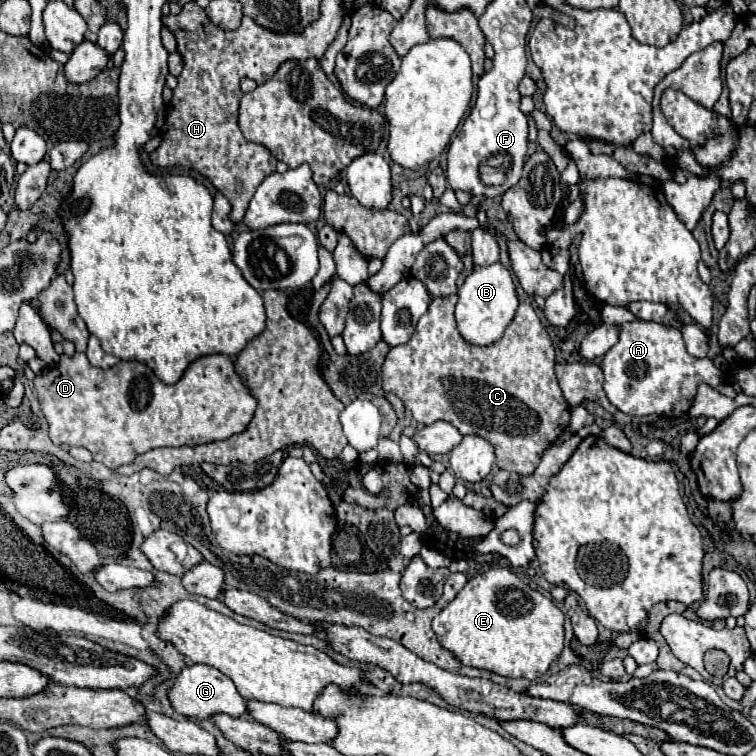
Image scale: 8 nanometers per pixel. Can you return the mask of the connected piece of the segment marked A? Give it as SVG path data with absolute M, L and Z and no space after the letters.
M633 320L619 324L617 330L619 340L605 352L601 370L605 374L603 388L609 402L625 414L681 416L691 408L697 394L697 384L705 382L709 386L719 386L727 380L709 358L695 358L687 352L683 334L675 326Z

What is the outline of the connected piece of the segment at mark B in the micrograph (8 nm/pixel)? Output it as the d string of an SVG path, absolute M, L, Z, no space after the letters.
M499 262L487 268L473 268L473 272L465 278L463 286L459 288L457 296L459 296L457 306L455 306L457 330L461 338L473 346L489 346L497 342L503 336L509 322L513 320L515 310L519 306L513 276Z

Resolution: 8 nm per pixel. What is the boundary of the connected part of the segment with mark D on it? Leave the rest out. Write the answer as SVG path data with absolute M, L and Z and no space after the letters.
M75 352L73 356L61 354L57 366L47 368L43 374L35 376L33 388L39 396L39 408L47 420L49 438L53 440L53 444L81 444L93 454L93 460L103 462L107 468L129 464L139 454L161 446L197 446L225 440L233 434L243 432L257 408L257 400L241 384L231 358L223 354L203 356L195 360L185 368L181 380L173 386L163 384L141 362L119 362L109 370L101 370L91 366L83 352Z

